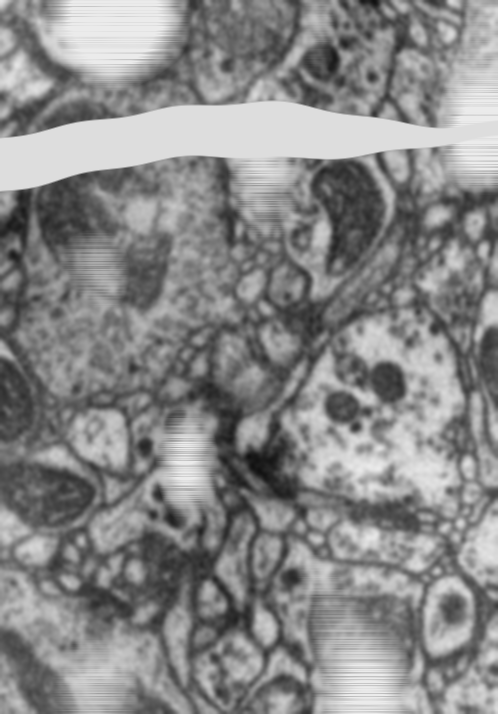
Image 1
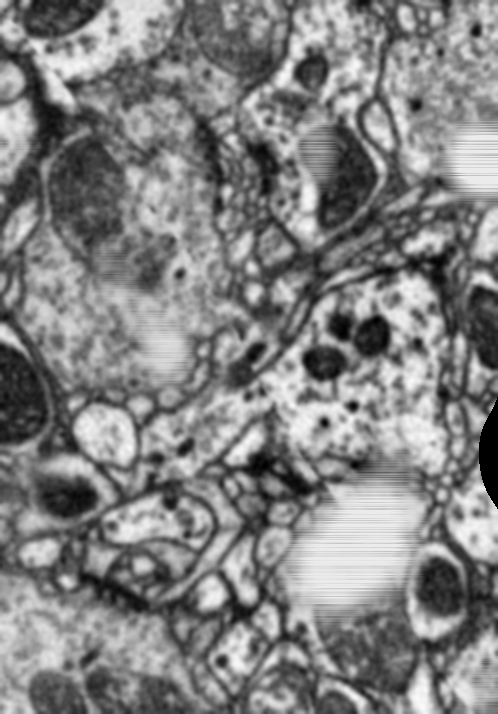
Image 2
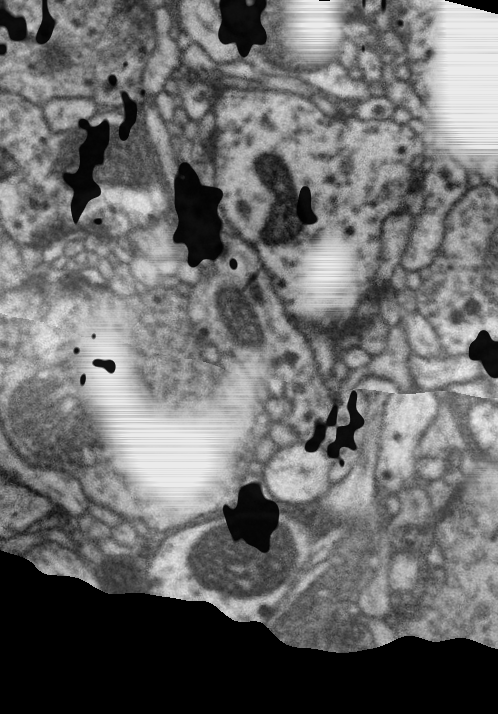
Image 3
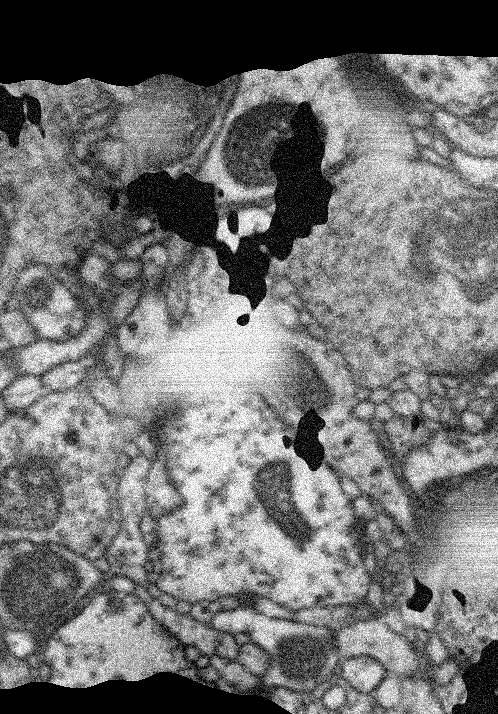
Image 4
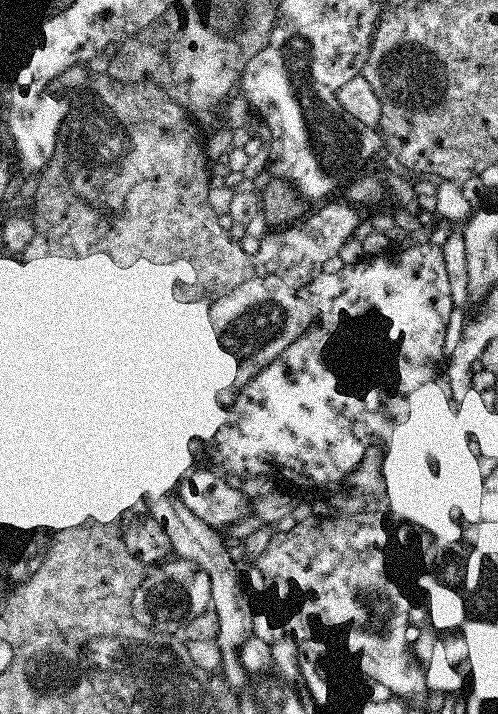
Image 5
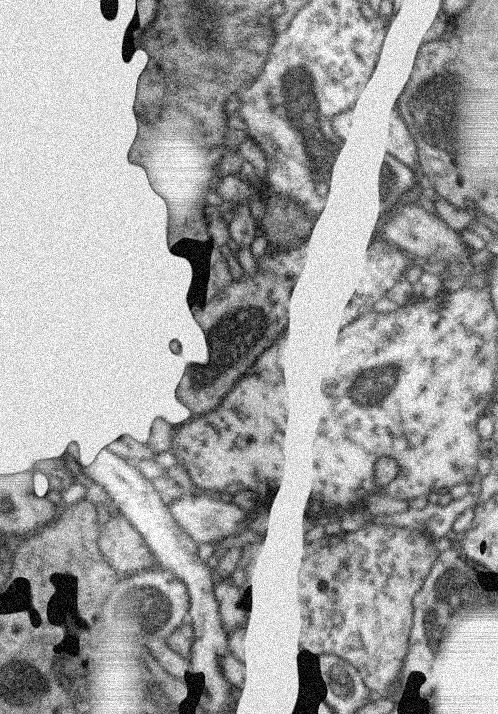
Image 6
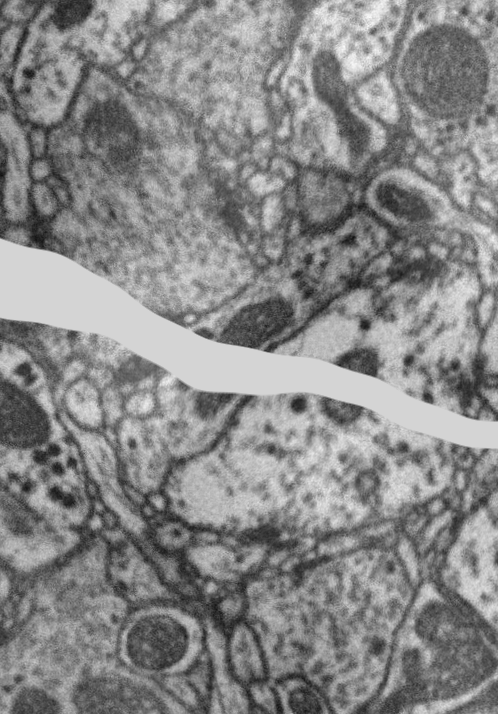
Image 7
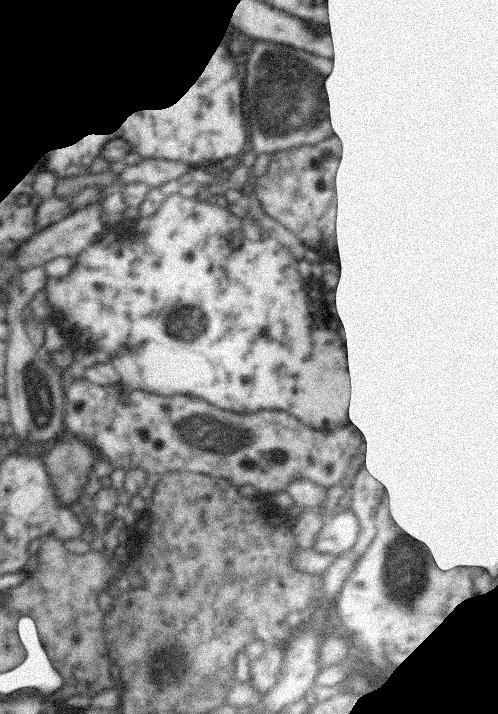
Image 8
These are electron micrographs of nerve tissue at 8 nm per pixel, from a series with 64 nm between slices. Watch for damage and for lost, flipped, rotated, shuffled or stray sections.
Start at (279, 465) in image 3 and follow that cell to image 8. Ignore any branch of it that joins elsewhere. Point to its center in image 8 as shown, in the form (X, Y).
(335, 535)

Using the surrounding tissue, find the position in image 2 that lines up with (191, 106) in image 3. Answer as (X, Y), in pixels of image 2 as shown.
(414, 241)

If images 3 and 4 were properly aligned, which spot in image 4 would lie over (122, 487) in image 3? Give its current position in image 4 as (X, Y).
(408, 180)

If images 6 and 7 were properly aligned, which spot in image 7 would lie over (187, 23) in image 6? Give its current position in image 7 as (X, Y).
(231, 7)

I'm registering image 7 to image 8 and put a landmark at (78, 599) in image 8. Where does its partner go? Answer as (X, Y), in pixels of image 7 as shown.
(219, 109)

